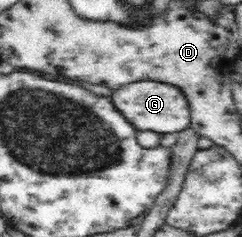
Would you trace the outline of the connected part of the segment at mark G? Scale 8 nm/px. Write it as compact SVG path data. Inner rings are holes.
M133 82L113 92L111 102L119 106L119 112L137 130L153 130L159 135L164 135L181 133L190 126L190 103L177 86L169 86L163 82Z

